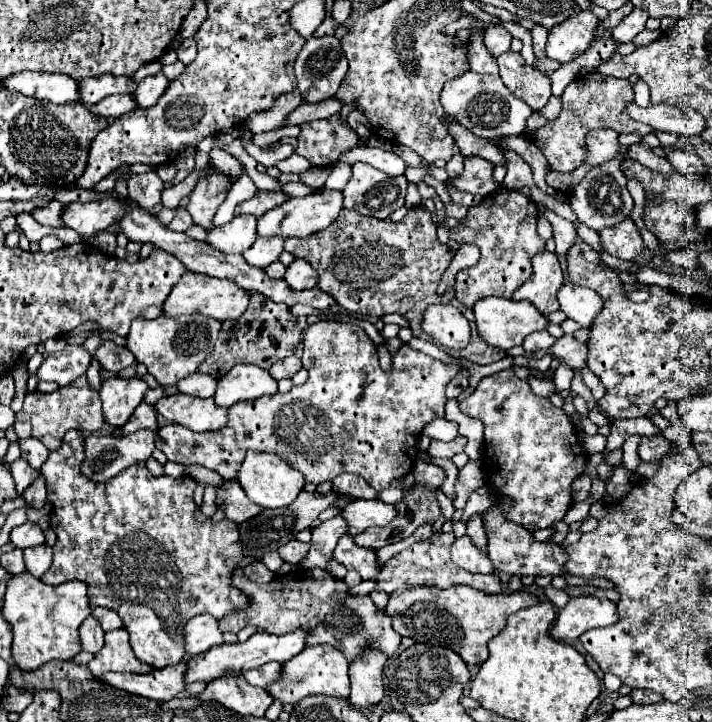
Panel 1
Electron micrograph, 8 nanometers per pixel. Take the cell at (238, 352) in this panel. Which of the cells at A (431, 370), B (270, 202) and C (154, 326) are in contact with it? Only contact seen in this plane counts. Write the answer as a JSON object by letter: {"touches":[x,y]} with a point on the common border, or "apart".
{"A":{"touches":[303,331]},"B":"apart","C":{"touches":[212,348]}}

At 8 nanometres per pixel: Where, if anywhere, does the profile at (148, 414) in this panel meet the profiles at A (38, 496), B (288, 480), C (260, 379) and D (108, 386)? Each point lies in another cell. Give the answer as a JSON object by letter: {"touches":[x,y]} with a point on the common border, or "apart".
{"A":"apart","B":"apart","C":"apart","D":{"touches":[131,414]}}

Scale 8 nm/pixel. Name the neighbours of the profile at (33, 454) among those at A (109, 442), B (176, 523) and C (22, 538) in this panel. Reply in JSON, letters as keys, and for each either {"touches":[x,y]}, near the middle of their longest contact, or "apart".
{"A":"apart","B":{"touches":[45,460]},"C":"apart"}

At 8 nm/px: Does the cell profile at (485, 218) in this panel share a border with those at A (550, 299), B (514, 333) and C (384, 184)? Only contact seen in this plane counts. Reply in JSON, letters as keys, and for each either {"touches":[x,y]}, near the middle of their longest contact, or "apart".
{"A":{"touches":[530,274]},"B":{"touches":[489,297]},"C":"apart"}

